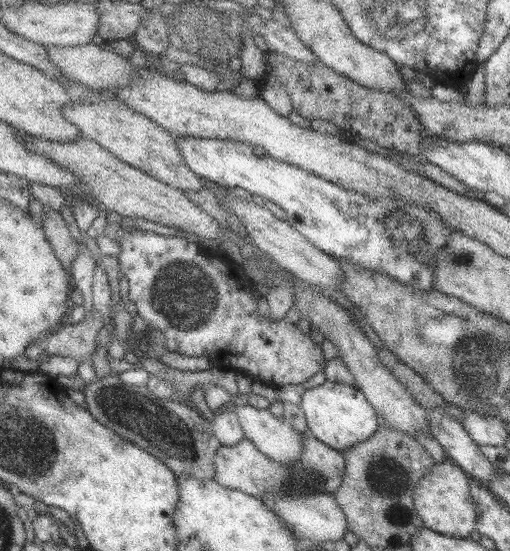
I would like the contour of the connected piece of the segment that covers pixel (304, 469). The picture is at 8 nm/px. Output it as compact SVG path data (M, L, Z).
M306 433L302 454L291 465L283 465L269 459L248 438L244 438L235 446L221 445L216 450L214 481L225 488L240 490L259 498L266 492L283 495L284 490L297 496L303 491L330 492L334 495L342 485L346 472L343 455L342 451L335 450Z

